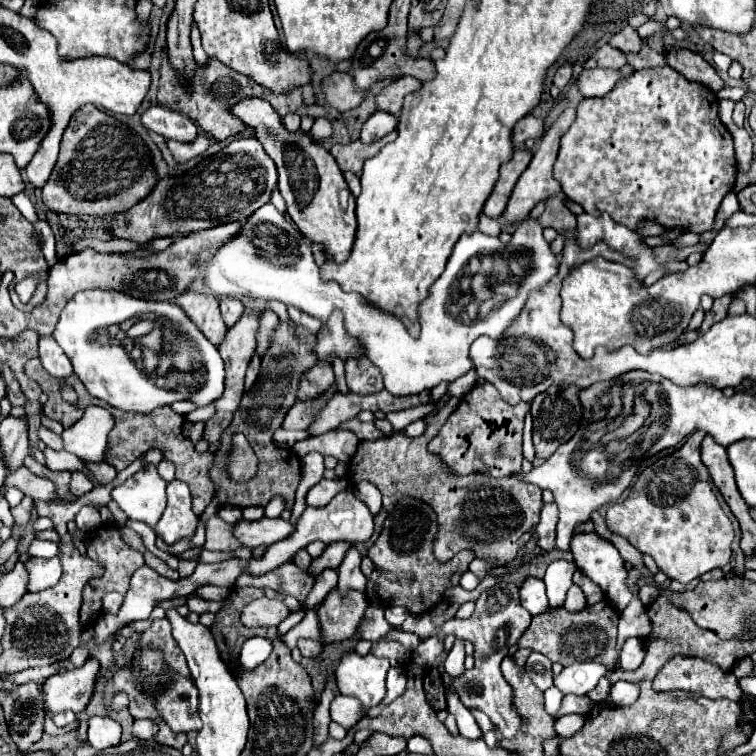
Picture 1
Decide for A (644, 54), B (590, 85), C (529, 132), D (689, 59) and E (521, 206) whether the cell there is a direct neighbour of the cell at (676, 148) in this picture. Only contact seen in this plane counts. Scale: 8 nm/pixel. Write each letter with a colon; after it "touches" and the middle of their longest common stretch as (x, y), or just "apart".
A: touches (650, 68)
B: touches (612, 88)
C: apart
D: touches (690, 80)
E: touches (558, 154)

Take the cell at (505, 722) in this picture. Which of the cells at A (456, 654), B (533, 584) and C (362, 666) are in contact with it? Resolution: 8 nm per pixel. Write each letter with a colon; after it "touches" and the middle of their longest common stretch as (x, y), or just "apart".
A: touches (456, 676)
B: touches (522, 603)
C: apart

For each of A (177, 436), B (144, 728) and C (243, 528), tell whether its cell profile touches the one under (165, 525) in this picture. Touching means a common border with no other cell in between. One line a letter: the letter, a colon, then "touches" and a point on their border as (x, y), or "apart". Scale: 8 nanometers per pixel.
A: touches (191, 494)
B: apart
C: apart

